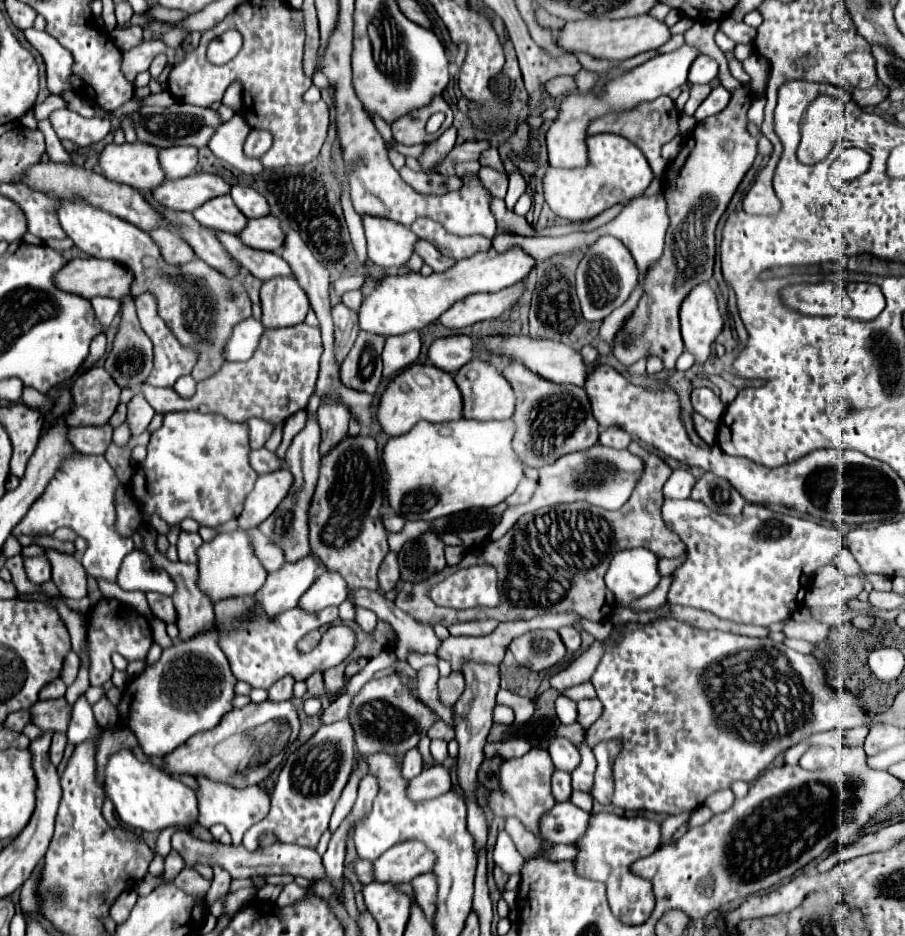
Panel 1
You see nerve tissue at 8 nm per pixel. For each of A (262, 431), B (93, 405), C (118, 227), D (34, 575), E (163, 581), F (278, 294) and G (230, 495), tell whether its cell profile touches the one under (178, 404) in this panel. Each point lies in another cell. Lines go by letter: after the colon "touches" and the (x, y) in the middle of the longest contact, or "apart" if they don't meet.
A: touches (262, 418)
B: apart
C: touches (213, 374)
D: apart
E: apart
F: touches (285, 326)
G: touches (207, 413)

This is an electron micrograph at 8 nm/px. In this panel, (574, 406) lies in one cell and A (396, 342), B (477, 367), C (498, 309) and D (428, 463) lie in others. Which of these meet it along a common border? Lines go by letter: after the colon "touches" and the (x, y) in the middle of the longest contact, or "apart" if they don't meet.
A: apart
B: touches (512, 390)
C: apart
D: touches (511, 444)

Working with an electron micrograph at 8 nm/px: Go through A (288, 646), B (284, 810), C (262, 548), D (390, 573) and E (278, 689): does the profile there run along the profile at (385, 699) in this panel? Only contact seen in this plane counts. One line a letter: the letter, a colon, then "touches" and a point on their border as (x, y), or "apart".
A: apart
B: touches (353, 735)
C: apart
D: apart
E: apart

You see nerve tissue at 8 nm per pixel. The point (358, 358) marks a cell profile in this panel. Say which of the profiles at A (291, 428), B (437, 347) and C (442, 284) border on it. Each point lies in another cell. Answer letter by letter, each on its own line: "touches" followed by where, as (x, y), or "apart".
A: apart
B: apart
C: touches (373, 332)

